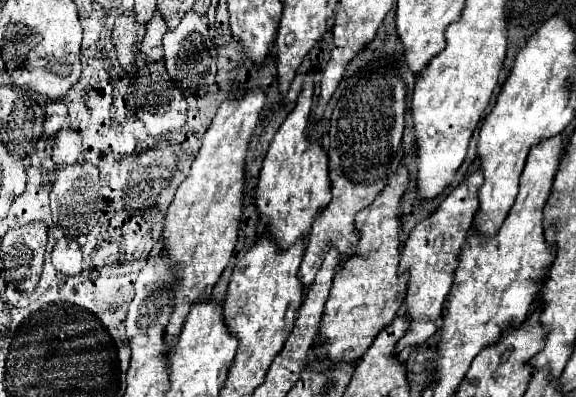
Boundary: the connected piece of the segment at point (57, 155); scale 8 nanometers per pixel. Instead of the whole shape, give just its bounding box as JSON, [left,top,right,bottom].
[53,128,81,168]

